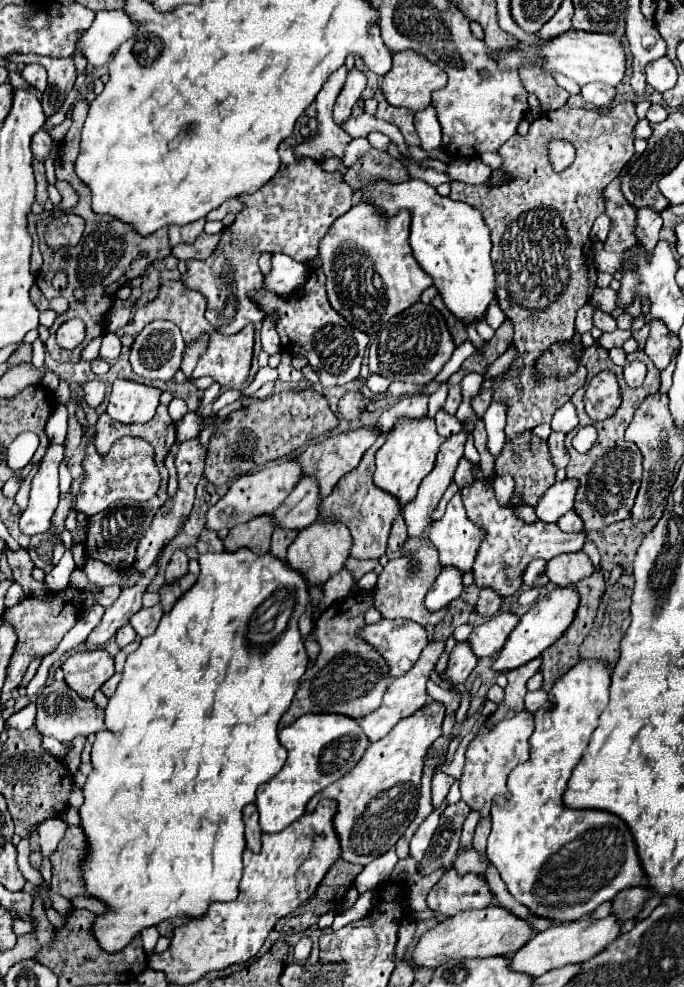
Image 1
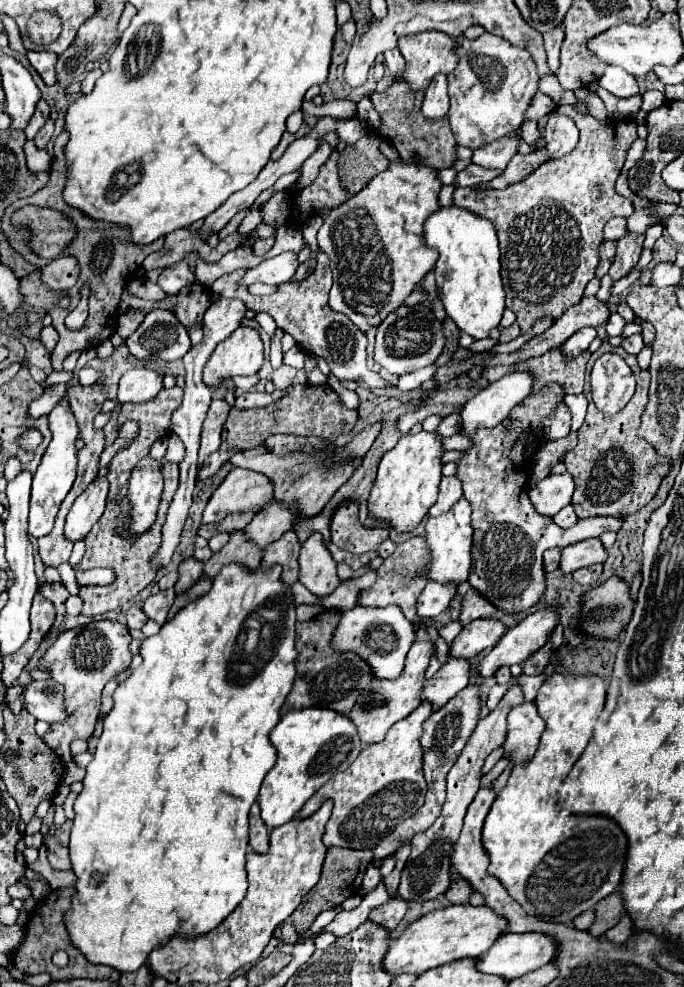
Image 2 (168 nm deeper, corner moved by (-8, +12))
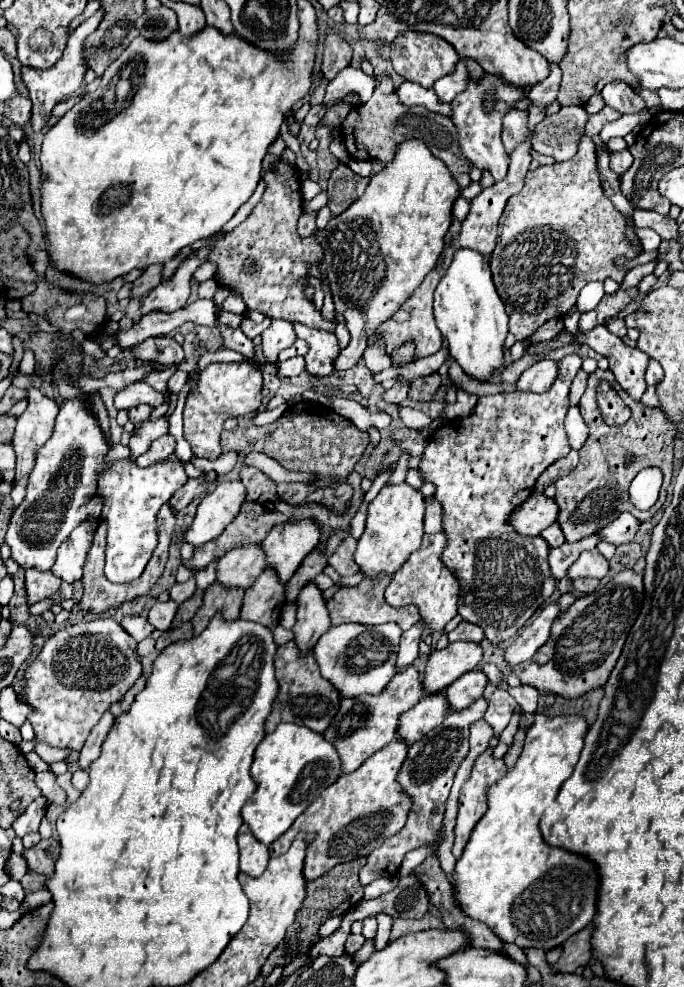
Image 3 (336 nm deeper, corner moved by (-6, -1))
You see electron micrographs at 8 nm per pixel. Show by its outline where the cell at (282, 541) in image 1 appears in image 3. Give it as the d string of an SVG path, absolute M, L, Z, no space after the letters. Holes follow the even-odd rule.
M266 568L256 582L246 590L244 594L244 606L240 612L240 618L264 622L268 628L276 628L280 620L280 612L284 608L286 590L280 582L276 570Z

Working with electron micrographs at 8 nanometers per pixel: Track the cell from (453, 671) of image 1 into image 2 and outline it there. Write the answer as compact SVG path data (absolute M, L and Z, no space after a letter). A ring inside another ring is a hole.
M448 659L442 669L432 677L432 681L424 683L422 687L422 703L428 701L432 711L444 707L458 691L466 687L470 681L470 661L466 659Z

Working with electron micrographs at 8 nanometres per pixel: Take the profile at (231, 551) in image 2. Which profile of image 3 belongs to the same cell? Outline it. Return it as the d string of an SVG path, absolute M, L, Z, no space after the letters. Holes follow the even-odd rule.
M220 582L210 584L204 592L204 602L202 602L200 610L192 618L194 634L200 634L208 626L208 620L216 612L224 612L224 618L228 618L228 620L238 618L240 608L242 608L242 600L244 600L242 588L224 588Z

